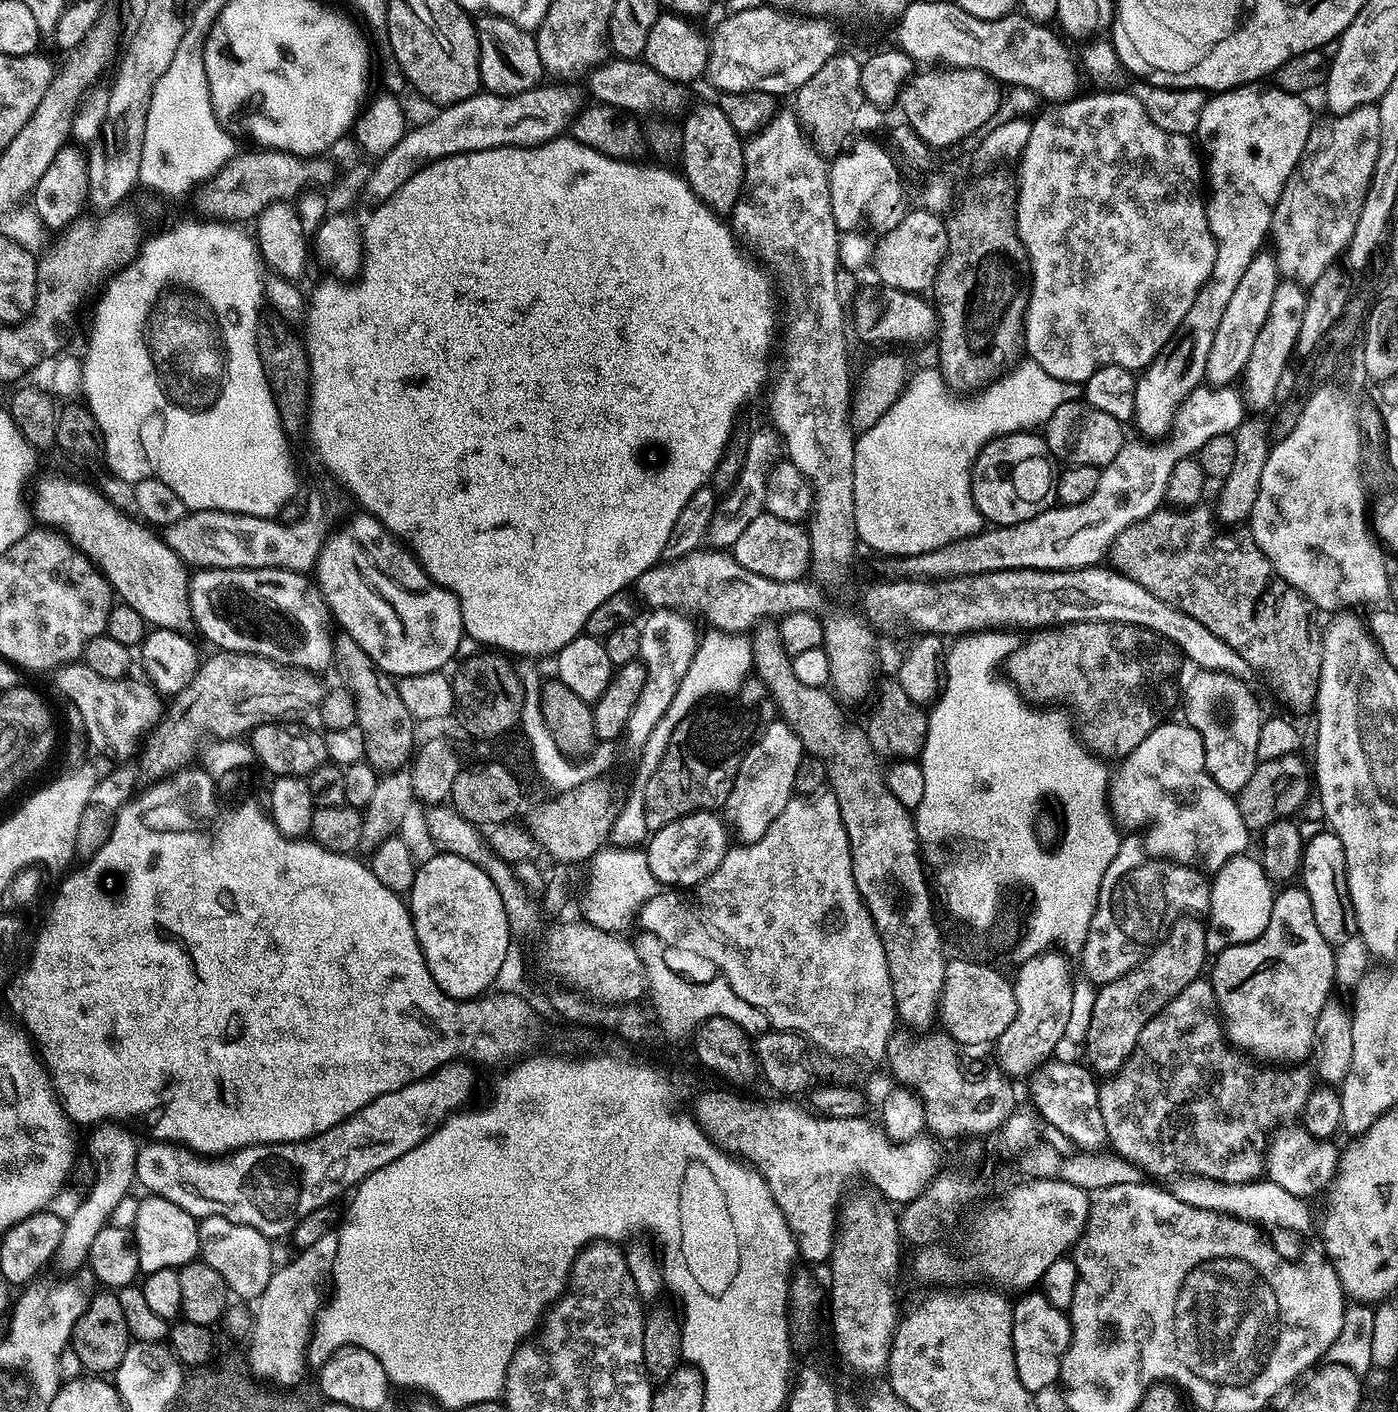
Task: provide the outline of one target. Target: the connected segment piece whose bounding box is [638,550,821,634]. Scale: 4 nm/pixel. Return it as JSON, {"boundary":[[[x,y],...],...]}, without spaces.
{"boundary":[[[697,550],[690,556],[679,556],[674,562],[676,580],[668,573],[669,565],[664,562],[657,563],[656,567],[646,570],[638,581],[640,596],[649,605],[649,609],[676,608],[688,610],[691,604],[709,620],[713,629],[721,629],[731,634],[744,634],[753,629],[756,624],[765,618],[779,618],[795,612],[816,612],[820,604],[821,589],[815,583],[807,584],[807,579],[794,581],[774,581],[770,578],[754,574],[740,566],[732,554],[724,550]]]}

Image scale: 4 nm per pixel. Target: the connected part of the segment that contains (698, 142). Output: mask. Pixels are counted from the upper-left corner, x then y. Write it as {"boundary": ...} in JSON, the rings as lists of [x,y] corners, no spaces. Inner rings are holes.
{"boundary":[[[719,103],[700,104],[682,120],[680,164],[684,179],[702,204],[717,214],[731,213],[744,191],[744,144]]]}

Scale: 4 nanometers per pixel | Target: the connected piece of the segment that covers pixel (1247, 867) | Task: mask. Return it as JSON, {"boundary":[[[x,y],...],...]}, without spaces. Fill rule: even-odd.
{"boundary":[[[1247,853],[1231,857],[1213,875],[1209,888],[1211,898],[1205,925],[1208,955],[1217,956],[1221,950],[1231,945],[1242,945],[1253,941],[1266,930],[1273,910],[1275,891],[1271,877],[1257,857],[1254,859]]]}

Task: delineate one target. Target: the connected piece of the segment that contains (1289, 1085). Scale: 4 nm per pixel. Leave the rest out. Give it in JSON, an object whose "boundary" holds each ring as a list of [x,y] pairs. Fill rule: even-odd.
{"boundary":[[[1201,978],[1190,982],[1182,994],[1178,994],[1169,1002],[1164,1009],[1146,1026],[1142,1026],[1142,1034],[1138,1034],[1134,1050],[1126,1058],[1126,1062],[1116,1072],[1107,1077],[1099,1085],[1100,1106],[1102,1119],[1105,1122],[1107,1143],[1111,1151],[1119,1156],[1125,1156],[1132,1164],[1137,1164],[1145,1173],[1156,1176],[1168,1176],[1174,1172],[1189,1172],[1192,1178],[1203,1178],[1205,1180],[1221,1180],[1227,1184],[1246,1184],[1253,1180],[1261,1179],[1266,1168],[1266,1133],[1284,1120],[1287,1116],[1299,1117],[1306,1106],[1306,1098],[1310,1098],[1314,1087],[1314,1072],[1308,1066],[1257,1066],[1247,1055],[1241,1054],[1235,1047],[1229,1045],[1222,1023],[1222,1017],[1216,1007],[1216,995],[1211,983]]]}

